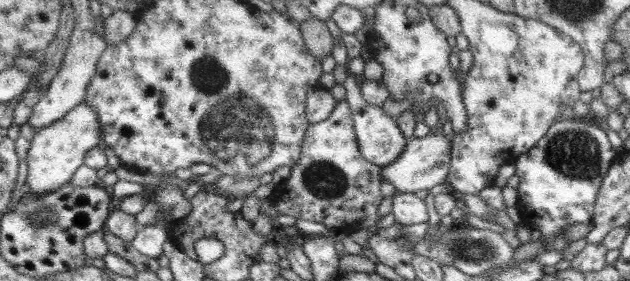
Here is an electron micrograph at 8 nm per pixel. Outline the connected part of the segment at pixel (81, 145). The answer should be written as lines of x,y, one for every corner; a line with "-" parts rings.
83,100
63,118
49,126
43,126
42,130
35,133
26,156
28,194
35,194
35,198
39,198
41,195
49,194
51,190
59,190
64,184
69,183
75,171
83,165
85,153
102,146
100,128
95,110

